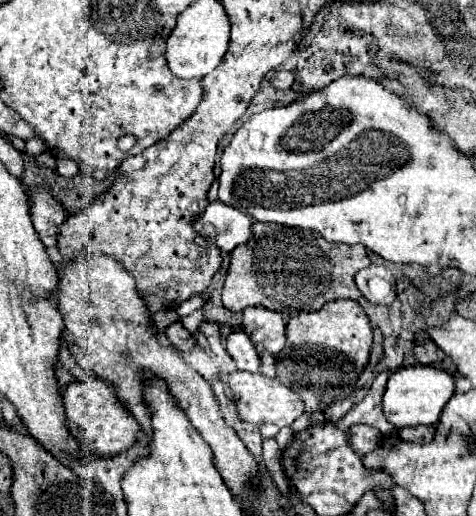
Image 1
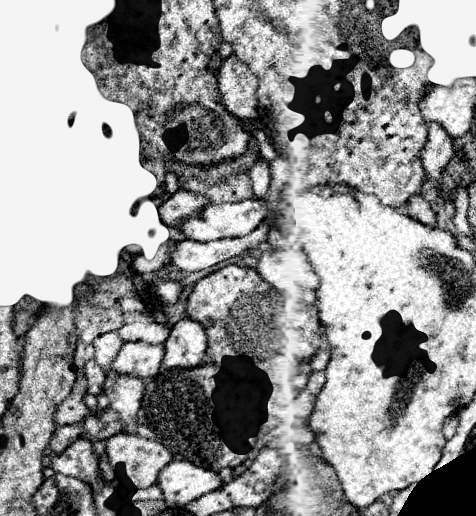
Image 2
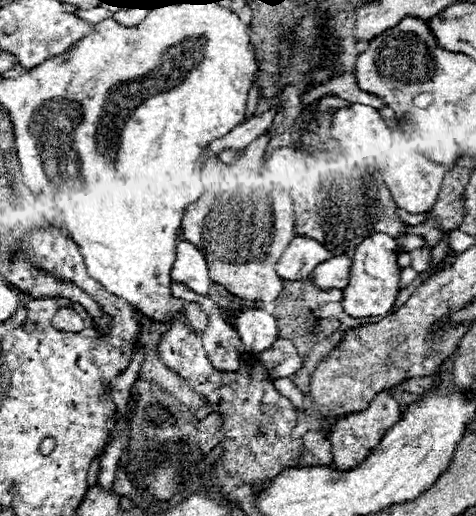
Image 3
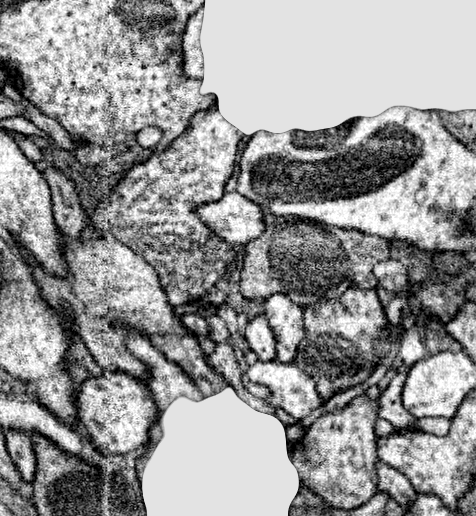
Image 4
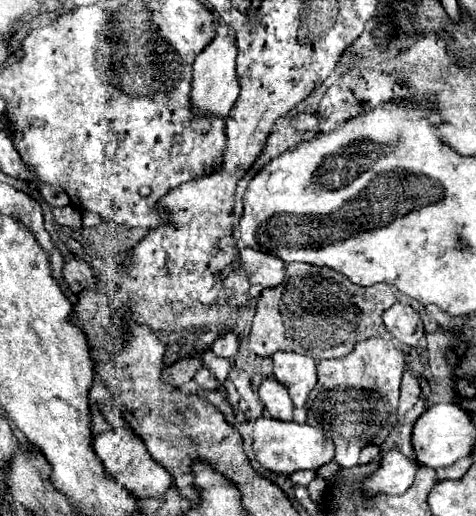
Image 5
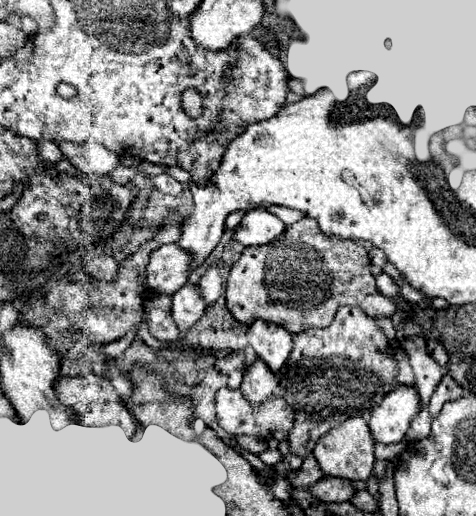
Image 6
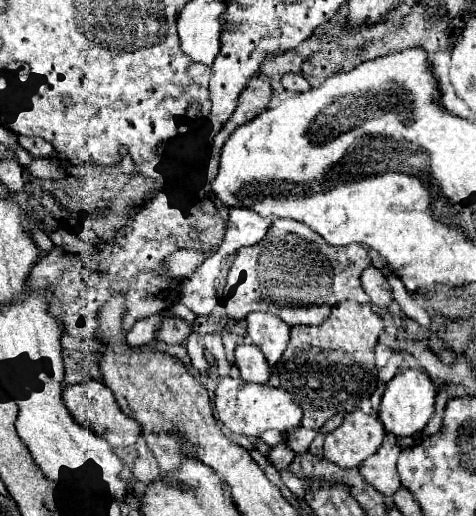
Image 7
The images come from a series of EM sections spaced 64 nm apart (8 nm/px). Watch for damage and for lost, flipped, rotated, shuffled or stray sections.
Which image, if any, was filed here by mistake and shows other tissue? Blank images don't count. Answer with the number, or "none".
none

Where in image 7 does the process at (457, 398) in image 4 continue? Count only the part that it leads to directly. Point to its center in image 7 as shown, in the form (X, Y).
(408, 404)

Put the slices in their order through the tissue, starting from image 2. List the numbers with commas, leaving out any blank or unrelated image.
2, 6, 3, 7, 5, 1, 4

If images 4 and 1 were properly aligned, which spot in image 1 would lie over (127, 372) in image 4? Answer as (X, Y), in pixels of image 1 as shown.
(108, 379)

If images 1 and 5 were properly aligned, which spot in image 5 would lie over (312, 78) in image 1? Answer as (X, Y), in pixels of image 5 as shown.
(330, 118)

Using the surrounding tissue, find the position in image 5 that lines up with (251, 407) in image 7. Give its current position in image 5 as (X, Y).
(282, 449)

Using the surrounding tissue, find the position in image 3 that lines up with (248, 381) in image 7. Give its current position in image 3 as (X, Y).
(343, 282)

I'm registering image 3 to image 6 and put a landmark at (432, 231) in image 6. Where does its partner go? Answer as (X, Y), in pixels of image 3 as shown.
(186, 91)

